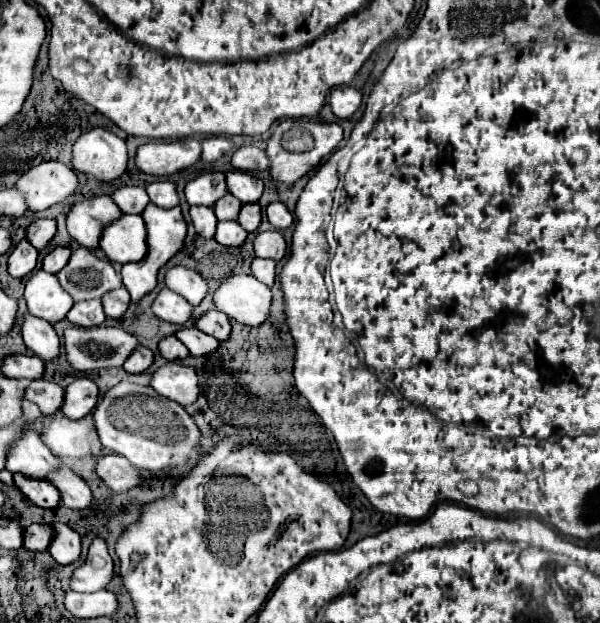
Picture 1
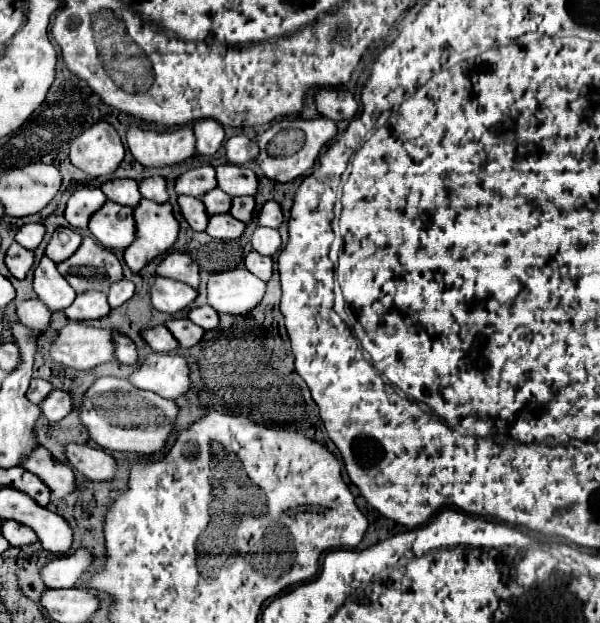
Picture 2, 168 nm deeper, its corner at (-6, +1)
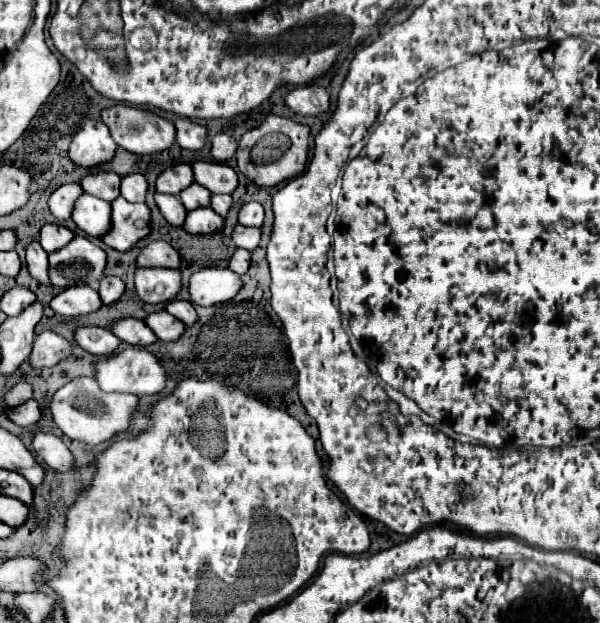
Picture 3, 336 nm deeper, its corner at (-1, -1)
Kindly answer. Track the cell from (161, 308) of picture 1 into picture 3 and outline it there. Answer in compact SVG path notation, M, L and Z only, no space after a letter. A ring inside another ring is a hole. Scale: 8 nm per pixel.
M136 269L136 293L146 303L168 303L182 289L182 277L176 269Z

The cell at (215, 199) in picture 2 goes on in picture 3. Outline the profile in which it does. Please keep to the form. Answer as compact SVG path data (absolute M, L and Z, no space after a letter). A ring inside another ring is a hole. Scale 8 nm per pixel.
M192 183L180 193L180 201L186 205L186 209L200 209L200 207L210 207L210 197L212 193L206 191L202 185Z

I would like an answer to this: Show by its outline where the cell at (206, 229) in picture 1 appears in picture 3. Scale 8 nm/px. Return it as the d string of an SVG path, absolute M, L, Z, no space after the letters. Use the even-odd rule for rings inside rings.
M156 193L156 205L160 207L162 215L166 217L166 221L170 225L182 225L184 217L186 217L186 207L182 205L182 201L176 197L176 195L162 195L162 193Z

